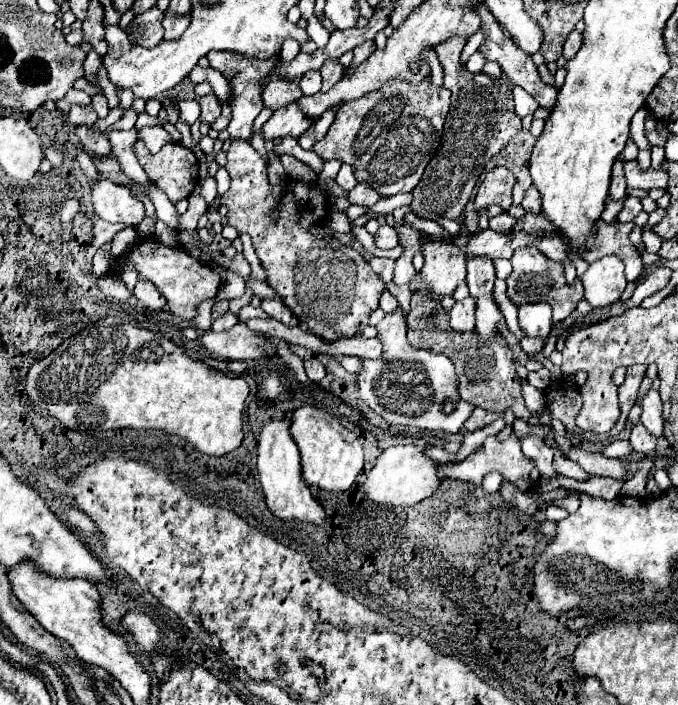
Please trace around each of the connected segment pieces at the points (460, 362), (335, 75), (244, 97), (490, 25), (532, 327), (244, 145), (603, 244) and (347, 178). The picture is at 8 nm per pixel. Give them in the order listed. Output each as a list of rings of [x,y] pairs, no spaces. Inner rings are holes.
[[[424,287],[414,291],[412,311],[406,317],[406,321],[408,321],[408,341],[412,347],[434,351],[434,353],[444,353],[446,357],[450,357],[460,379],[460,397],[464,401],[468,401],[474,407],[482,407],[484,411],[498,413],[498,415],[512,409],[516,419],[524,419],[528,423],[528,417],[532,413],[524,405],[522,383],[516,373],[512,353],[500,335],[496,335],[492,343],[476,343],[476,331],[470,331],[470,333],[452,331],[448,323],[448,315],[444,313],[442,305],[436,303],[436,299],[432,299]]]
[[[326,59],[324,65],[322,65],[322,69],[320,69],[322,79],[324,79],[324,83],[322,83],[322,91],[328,91],[336,81],[340,81],[342,71],[344,71],[344,67],[340,65],[338,59]]]
[[[210,51],[206,55],[206,59],[208,59],[210,67],[220,71],[230,83],[230,91],[232,91],[230,93],[230,101],[228,101],[228,105],[232,109],[232,119],[230,119],[230,125],[228,125],[230,137],[248,139],[250,131],[252,131],[252,123],[254,123],[256,115],[262,111],[260,81],[270,73],[270,69],[276,65],[278,59],[268,59],[268,61],[260,63],[258,59],[244,59],[242,55],[232,55],[230,51]]]
[[[484,5],[478,9],[478,13],[480,13],[480,17],[482,17],[482,25],[480,25],[480,27],[482,27],[484,33],[486,33],[486,39],[484,39],[484,43],[480,45],[482,53],[486,55],[486,59],[488,59],[488,61],[498,61],[500,67],[502,67],[502,71],[504,71],[504,75],[506,75],[506,79],[508,79],[512,85],[520,85],[522,89],[526,89],[526,93],[530,93],[530,95],[536,99],[536,103],[538,103],[542,109],[552,111],[554,105],[556,105],[558,89],[556,89],[554,85],[548,85],[548,83],[542,81],[542,77],[540,77],[538,69],[536,69],[532,57],[526,55],[520,47],[516,47],[516,43],[514,43],[510,37],[506,37],[506,35],[502,33],[502,27],[498,27],[494,15],[492,15]]]
[[[534,303],[518,307],[520,327],[526,337],[548,337],[552,331],[552,307],[548,303]]]
[[[234,141],[226,157],[226,169],[232,177],[230,189],[222,195],[222,203],[228,207],[226,219],[228,225],[252,237],[256,255],[266,271],[266,283],[294,311],[300,325],[320,335],[326,343],[358,335],[360,325],[368,325],[370,313],[378,309],[384,283],[358,251],[336,239],[316,239],[310,233],[316,219],[326,215],[326,197],[314,183],[288,181],[284,197],[274,201],[266,179],[266,161],[248,141]],[[270,209],[278,211],[274,219],[266,217]]]
[[[602,219],[598,221],[598,237],[596,243],[584,253],[584,261],[594,263],[602,259],[604,255],[616,255],[624,261],[626,265],[626,275],[628,281],[636,281],[638,275],[642,273],[644,265],[640,259],[640,253],[636,247],[630,243],[630,233],[634,229],[634,223],[604,223]]]
[[[346,163],[342,165],[342,169],[340,169],[340,173],[338,173],[338,177],[336,177],[336,183],[348,193],[348,191],[352,191],[354,187],[356,187],[356,177],[354,177],[354,173],[352,173],[352,167],[348,167]]]

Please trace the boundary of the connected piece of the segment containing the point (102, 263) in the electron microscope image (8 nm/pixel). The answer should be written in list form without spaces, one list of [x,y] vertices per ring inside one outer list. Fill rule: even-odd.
[[[110,241],[104,243],[98,253],[92,259],[92,269],[96,277],[104,277],[106,273],[110,273]]]

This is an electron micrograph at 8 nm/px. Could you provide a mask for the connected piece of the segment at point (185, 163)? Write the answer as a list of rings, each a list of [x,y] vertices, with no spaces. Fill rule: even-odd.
[[[136,141],[134,151],[138,155],[138,163],[144,167],[148,177],[168,195],[172,203],[186,199],[196,187],[198,159],[188,147],[170,141],[156,155],[150,155],[142,141]],[[188,181],[194,185],[188,187]]]

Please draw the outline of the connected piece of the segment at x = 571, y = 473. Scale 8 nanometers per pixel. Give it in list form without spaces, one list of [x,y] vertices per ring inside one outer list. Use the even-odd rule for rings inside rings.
[[[556,449],[556,471],[560,471],[560,475],[564,477],[570,477],[570,479],[576,479],[576,481],[588,481],[590,475],[584,473],[576,463],[572,463],[570,459],[566,459],[564,455],[560,455],[560,451]]]

